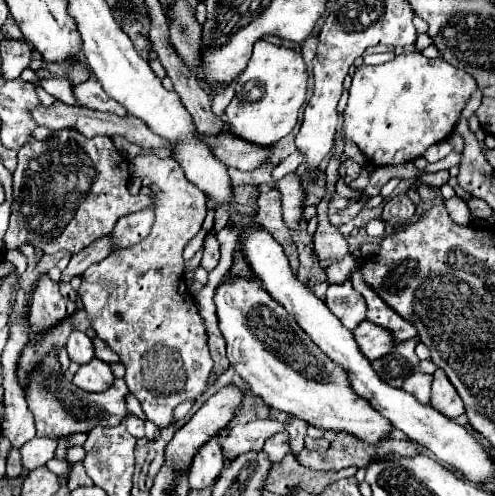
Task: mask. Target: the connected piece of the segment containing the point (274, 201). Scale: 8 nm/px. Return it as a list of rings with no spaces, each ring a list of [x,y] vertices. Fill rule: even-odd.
[[[272,188],[267,193],[259,194],[257,198],[257,205],[259,212],[255,216],[255,222],[261,224],[263,228],[267,228],[275,240],[281,242],[281,246],[285,248],[287,252],[287,258],[291,262],[291,268],[293,272],[297,272],[297,266],[299,266],[299,260],[297,260],[297,248],[289,236],[289,228],[283,220],[283,212],[281,212],[281,192],[276,188]]]

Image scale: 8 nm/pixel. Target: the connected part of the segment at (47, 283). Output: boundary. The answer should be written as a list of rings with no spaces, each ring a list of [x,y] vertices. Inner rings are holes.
[[[39,274],[29,300],[29,322],[33,326],[33,332],[43,332],[55,326],[73,314],[75,308],[75,302],[61,296],[57,282],[53,282],[47,274]]]

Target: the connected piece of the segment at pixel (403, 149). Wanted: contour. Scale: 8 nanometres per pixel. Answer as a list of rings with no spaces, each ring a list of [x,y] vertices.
[[[403,52],[395,56],[395,60],[379,64],[379,66],[359,66],[353,74],[353,82],[349,88],[349,102],[343,112],[345,136],[353,140],[359,150],[367,156],[367,162],[373,166],[393,166],[413,162],[423,156],[423,152],[447,140],[461,116],[461,110],[469,102],[471,94],[477,90],[477,82],[459,68],[453,68],[443,58],[425,58],[421,52]]]

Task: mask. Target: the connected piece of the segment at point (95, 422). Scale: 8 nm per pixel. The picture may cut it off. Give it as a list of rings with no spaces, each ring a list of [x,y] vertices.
[[[51,350],[45,356],[45,360],[39,362],[29,372],[29,384],[25,386],[25,394],[27,394],[29,410],[35,418],[37,436],[59,438],[75,432],[89,432],[95,426],[115,426],[127,416],[127,406],[125,406],[127,384],[123,378],[115,378],[115,382],[105,392],[99,394],[79,390],[73,382],[69,382],[63,376],[55,350]]]

